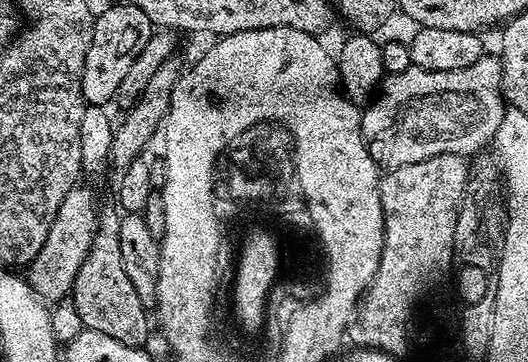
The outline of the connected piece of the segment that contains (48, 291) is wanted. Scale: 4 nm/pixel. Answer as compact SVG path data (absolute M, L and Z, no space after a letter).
M77 184L70 192L66 192L66 200L62 200L62 208L58 208L54 224L50 224L50 236L46 236L42 252L34 256L26 270L32 293L48 304L63 302L71 295L78 268L82 268L82 260L86 260L86 252L90 252L92 236L98 225L98 205L91 188L84 185Z

